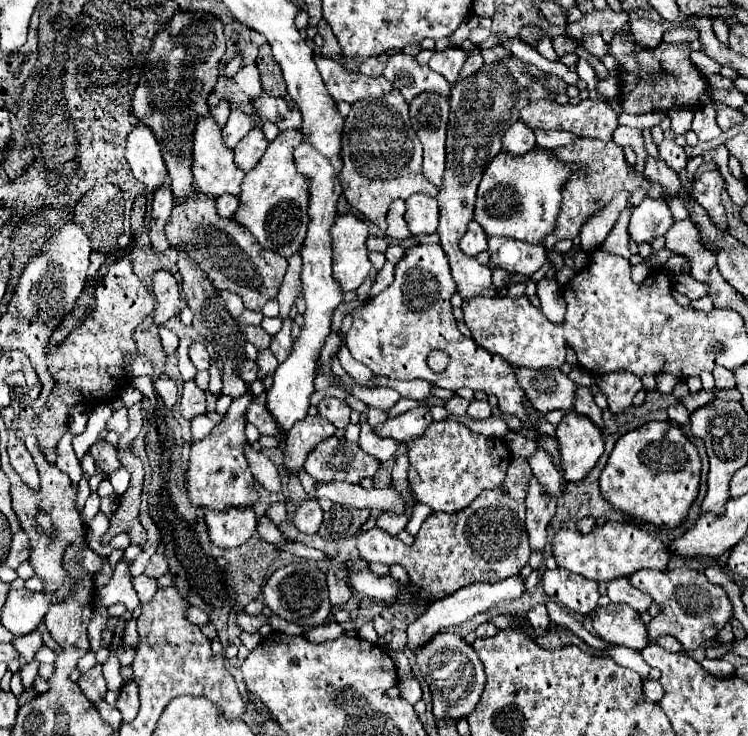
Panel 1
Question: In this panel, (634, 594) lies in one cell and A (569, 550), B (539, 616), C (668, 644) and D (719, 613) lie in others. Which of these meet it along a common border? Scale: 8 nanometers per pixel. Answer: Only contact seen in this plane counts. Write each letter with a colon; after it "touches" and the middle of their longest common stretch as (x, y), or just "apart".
A: touches (618, 576)
B: apart
C: apart
D: touches (640, 590)

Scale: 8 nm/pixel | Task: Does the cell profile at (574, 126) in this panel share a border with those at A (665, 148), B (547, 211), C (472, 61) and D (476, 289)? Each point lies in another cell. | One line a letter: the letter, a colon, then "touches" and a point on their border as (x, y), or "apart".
A: apart
B: apart
C: apart
D: touches (530, 103)

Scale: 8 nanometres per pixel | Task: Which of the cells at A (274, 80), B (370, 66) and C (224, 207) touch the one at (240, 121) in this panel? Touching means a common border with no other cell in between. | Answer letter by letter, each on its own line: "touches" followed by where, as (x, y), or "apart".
A: apart
B: apart
C: apart

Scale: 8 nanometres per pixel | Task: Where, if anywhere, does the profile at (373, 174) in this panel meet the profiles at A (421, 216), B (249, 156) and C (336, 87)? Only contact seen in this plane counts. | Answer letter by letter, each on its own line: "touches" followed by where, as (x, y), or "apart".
A: touches (421, 193)
B: apart
C: touches (372, 96)

